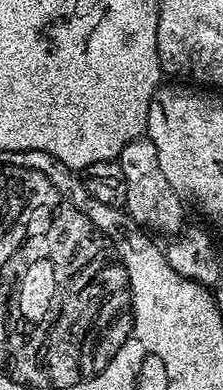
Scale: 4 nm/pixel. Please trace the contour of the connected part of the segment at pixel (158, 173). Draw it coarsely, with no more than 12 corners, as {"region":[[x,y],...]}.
{"region":[[147,136],[128,142],[124,210],[153,235],[186,226],[185,203],[170,188],[158,148]]}

